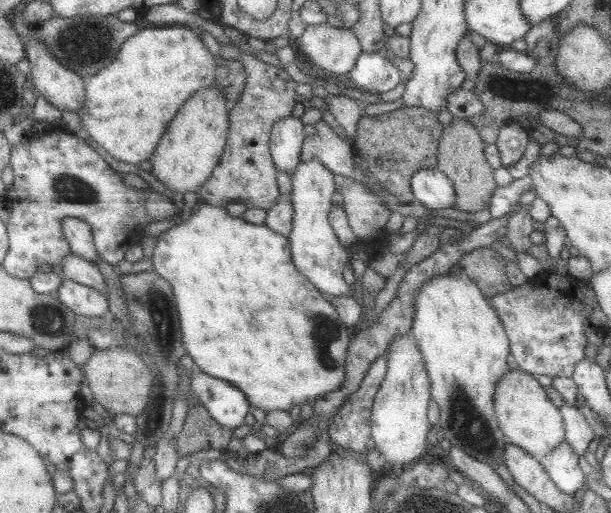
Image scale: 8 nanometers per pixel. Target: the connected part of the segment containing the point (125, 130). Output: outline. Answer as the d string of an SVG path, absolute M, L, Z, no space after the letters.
M189 26L169 28L142 28L134 36L123 41L117 58L84 80L83 111L79 114L83 127L98 144L115 160L138 165L148 160L159 138L173 120L173 114L194 92L211 86L215 80L216 57L203 45L198 32Z

